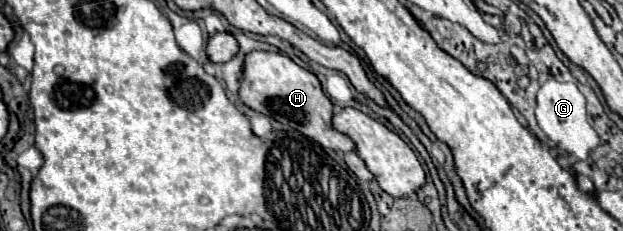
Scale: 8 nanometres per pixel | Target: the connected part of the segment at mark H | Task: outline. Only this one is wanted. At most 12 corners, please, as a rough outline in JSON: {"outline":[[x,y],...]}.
{"outline":[[246,54],[238,96],[324,148],[332,128],[320,80],[286,54]]}

